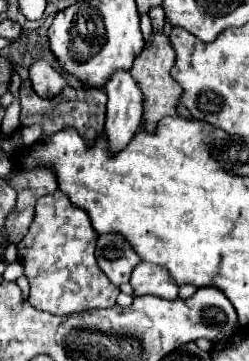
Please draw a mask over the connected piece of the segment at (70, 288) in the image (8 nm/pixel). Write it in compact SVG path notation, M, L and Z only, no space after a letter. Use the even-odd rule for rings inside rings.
M62 191L38 199L30 231L18 243L18 259L30 281L28 301L34 303L36 309L54 315L72 315L116 305L116 285L108 281L94 259L96 239L98 235L86 211L74 207Z

